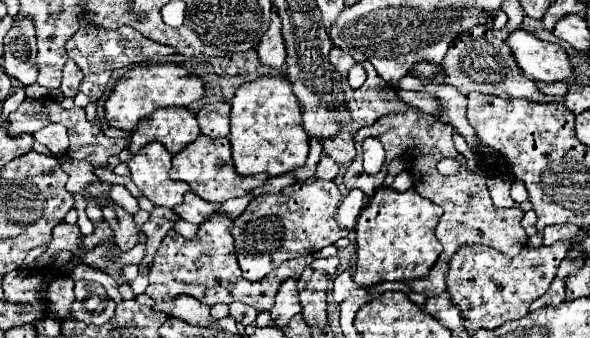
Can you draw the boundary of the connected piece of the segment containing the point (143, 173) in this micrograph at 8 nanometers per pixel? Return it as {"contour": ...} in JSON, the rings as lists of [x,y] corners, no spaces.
{"contour":[[[154,141],[132,155],[128,167],[132,171],[132,181],[144,197],[148,197],[154,205],[174,209],[178,203],[182,203],[184,193],[190,191],[190,185],[170,179],[170,159],[172,155],[166,151],[166,147]]]}

